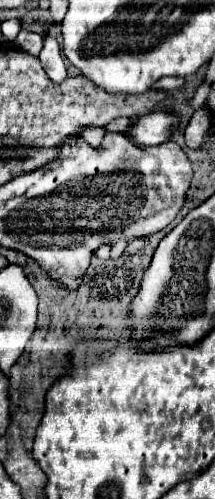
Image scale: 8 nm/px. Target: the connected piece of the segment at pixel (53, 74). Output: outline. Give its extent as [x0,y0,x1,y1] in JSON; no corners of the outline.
[39,36,67,84]

